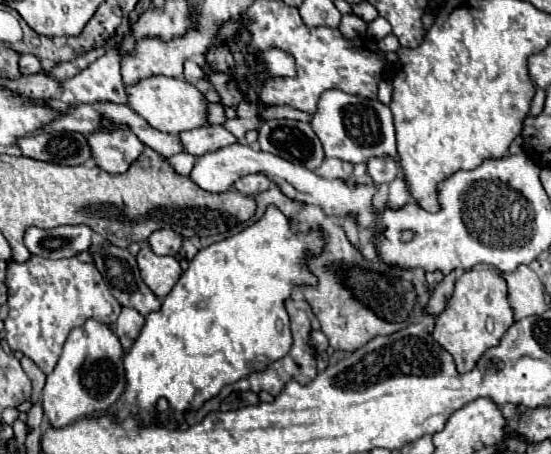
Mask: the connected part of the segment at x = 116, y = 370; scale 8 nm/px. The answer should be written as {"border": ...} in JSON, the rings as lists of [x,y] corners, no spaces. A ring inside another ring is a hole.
{"border":[[[88,319],[84,327],[70,331],[56,369],[48,375],[42,389],[42,407],[52,427],[66,427],[76,421],[76,417],[106,411],[118,403],[128,385],[122,353],[124,349],[112,327],[96,319]]]}

